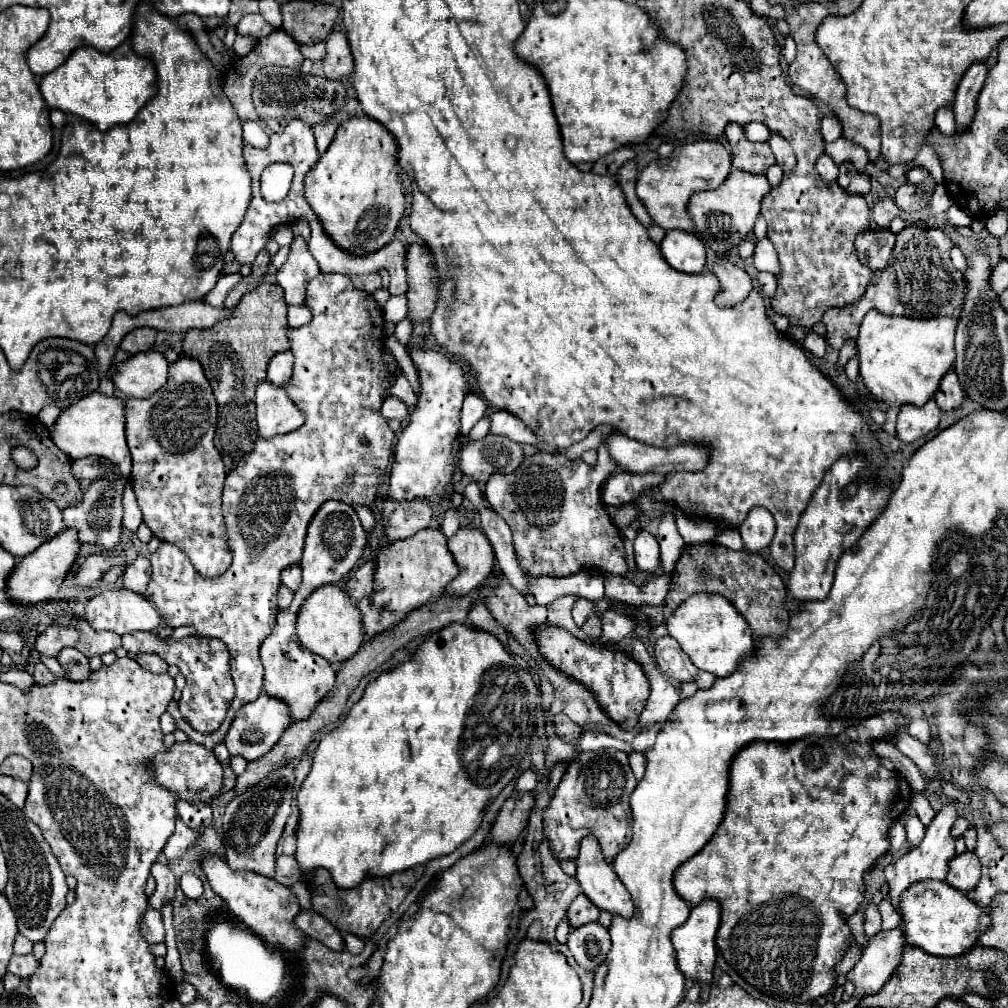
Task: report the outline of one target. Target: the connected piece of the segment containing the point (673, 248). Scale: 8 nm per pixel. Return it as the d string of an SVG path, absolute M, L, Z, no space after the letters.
M667 230L659 244L663 258L679 272L699 274L705 266L705 246L693 232Z

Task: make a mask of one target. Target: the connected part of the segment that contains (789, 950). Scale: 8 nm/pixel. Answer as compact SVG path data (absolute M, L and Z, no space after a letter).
M883 712L861 720L857 729L847 728L841 742L827 736L787 744L755 740L733 758L725 816L705 848L677 868L673 886L691 906L703 898L719 900L723 912L717 948L745 982L763 994L785 1002L811 1002L835 984L833 968L851 940L845 918L863 902L863 874L887 852L887 828L911 800L907 780L883 768L870 746L873 740L889 740L903 724L899 712Z

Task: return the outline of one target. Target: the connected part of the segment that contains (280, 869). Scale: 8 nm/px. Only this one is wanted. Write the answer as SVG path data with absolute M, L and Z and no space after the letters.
M279 856L277 858L277 874L275 874L275 878L283 886L291 886L297 880L301 880L301 872L299 872L299 864L297 864L295 856Z

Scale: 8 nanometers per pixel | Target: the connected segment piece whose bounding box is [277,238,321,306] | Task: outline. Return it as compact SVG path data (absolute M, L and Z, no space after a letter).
M295 238L291 244L287 262L277 272L277 282L285 294L285 304L303 306L305 294L307 294L307 284L311 278L315 278L319 274L321 274L321 270L317 266L317 260L309 254L307 242L301 238Z

